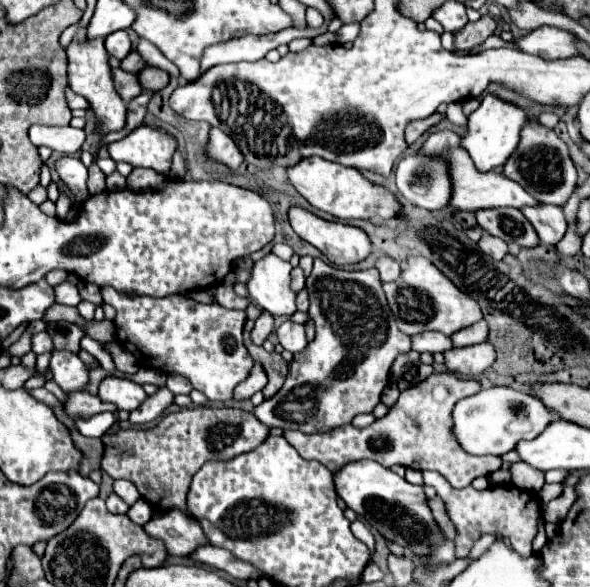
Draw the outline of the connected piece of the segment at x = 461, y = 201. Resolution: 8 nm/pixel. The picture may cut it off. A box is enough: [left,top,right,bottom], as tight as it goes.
[419,130,537,212]

